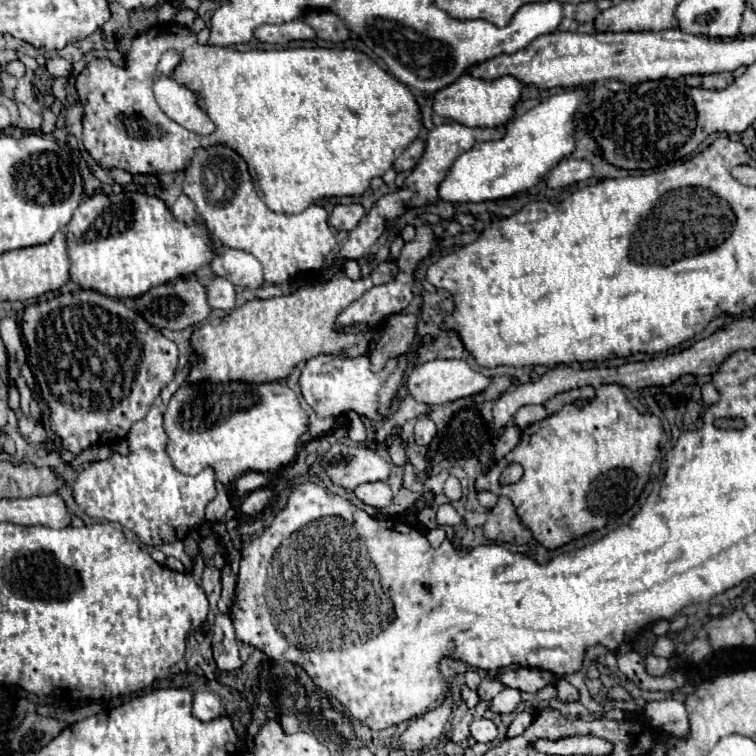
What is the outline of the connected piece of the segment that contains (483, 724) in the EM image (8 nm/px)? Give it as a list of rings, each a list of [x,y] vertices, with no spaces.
[[[480,718],[480,720],[474,720],[470,724],[470,732],[472,736],[478,740],[478,742],[492,742],[496,738],[496,724],[488,718]]]

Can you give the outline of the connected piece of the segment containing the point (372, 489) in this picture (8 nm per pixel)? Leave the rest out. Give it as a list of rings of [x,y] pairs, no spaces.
[[[368,482],[368,484],[360,484],[354,490],[354,496],[358,500],[362,500],[368,506],[374,508],[384,508],[392,502],[392,490],[386,482]]]

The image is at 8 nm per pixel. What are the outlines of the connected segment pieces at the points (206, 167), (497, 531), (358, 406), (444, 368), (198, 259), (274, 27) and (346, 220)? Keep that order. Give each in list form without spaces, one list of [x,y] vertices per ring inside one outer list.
[[[220,144],[216,148],[198,148],[190,160],[190,166],[184,172],[186,172],[186,178],[184,178],[182,188],[188,194],[188,198],[194,202],[196,212],[208,226],[210,234],[228,248],[244,250],[244,252],[256,256],[260,260],[260,264],[264,266],[264,280],[270,284],[286,282],[292,276],[296,276],[298,272],[320,270],[326,256],[336,248],[336,233],[329,226],[328,212],[322,206],[312,204],[310,208],[306,208],[300,214],[272,212],[264,204],[264,200],[256,194],[256,188],[252,184],[252,178],[250,178],[244,158],[238,152],[234,152],[232,148],[226,148]]]
[[[500,496],[496,506],[488,512],[484,536],[492,542],[508,542],[508,544],[526,544],[532,538],[530,530],[520,522],[514,504],[506,496]]]
[[[408,354],[390,358],[390,362],[380,372],[370,370],[368,356],[356,356],[356,358],[316,356],[304,364],[302,376],[300,376],[300,388],[306,402],[322,418],[340,416],[348,410],[354,410],[356,414],[366,416],[368,420],[382,420],[390,412],[392,400],[402,386],[406,368],[408,368]]]
[[[432,360],[432,362],[426,362],[426,364],[418,364],[410,372],[410,376],[408,376],[408,392],[418,402],[434,406],[434,404],[446,404],[446,402],[454,402],[454,400],[478,394],[490,382],[492,382],[492,378],[472,370],[466,360]]]
[[[122,190],[110,196],[94,194],[80,202],[68,224],[68,254],[72,260],[70,278],[84,290],[96,290],[112,298],[136,298],[154,286],[198,272],[210,264],[218,252],[212,248],[212,238],[200,222],[180,222],[164,200],[136,190]]]
[[[292,20],[284,24],[262,24],[254,30],[254,36],[260,42],[270,42],[270,44],[286,44],[292,40],[316,38],[312,28],[308,28],[308,24],[304,24],[302,20]]]
[[[348,204],[348,206],[336,206],[334,212],[330,214],[330,224],[336,230],[346,230],[350,232],[360,218],[364,216],[364,208],[360,204]]]

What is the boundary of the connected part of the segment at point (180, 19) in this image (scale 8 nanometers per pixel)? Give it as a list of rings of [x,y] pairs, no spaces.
[[[182,8],[182,10],[178,10],[178,12],[174,14],[172,22],[180,24],[180,26],[192,26],[194,18],[196,18],[196,12],[194,12],[194,10],[190,10],[190,8]]]

